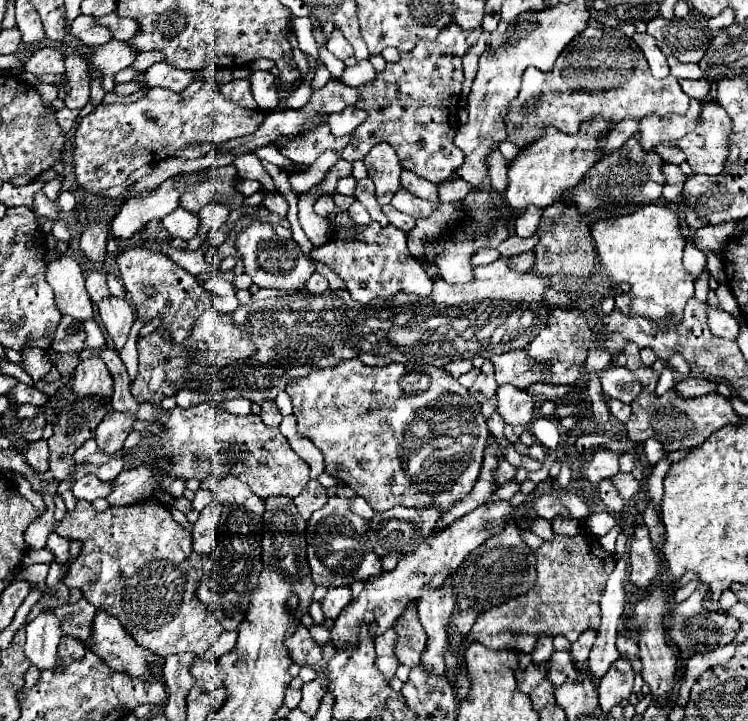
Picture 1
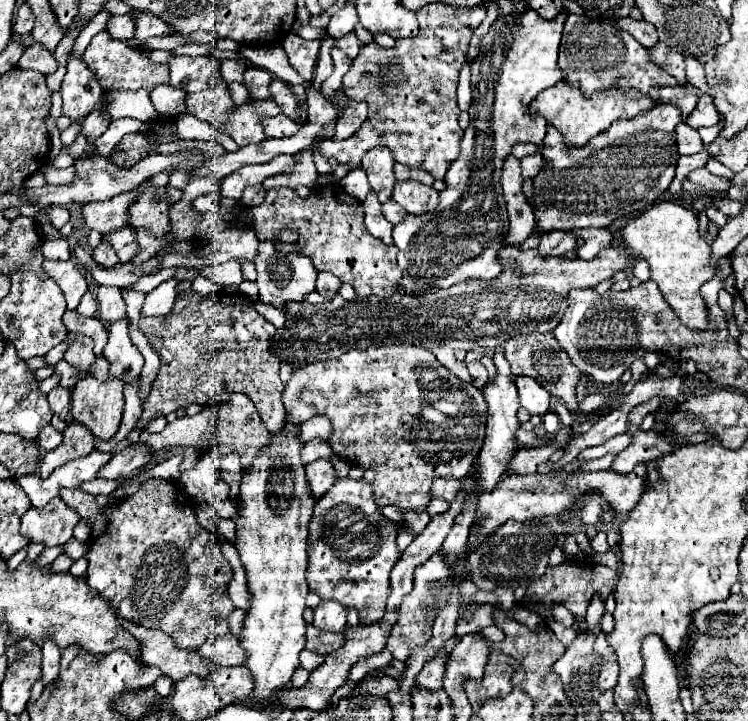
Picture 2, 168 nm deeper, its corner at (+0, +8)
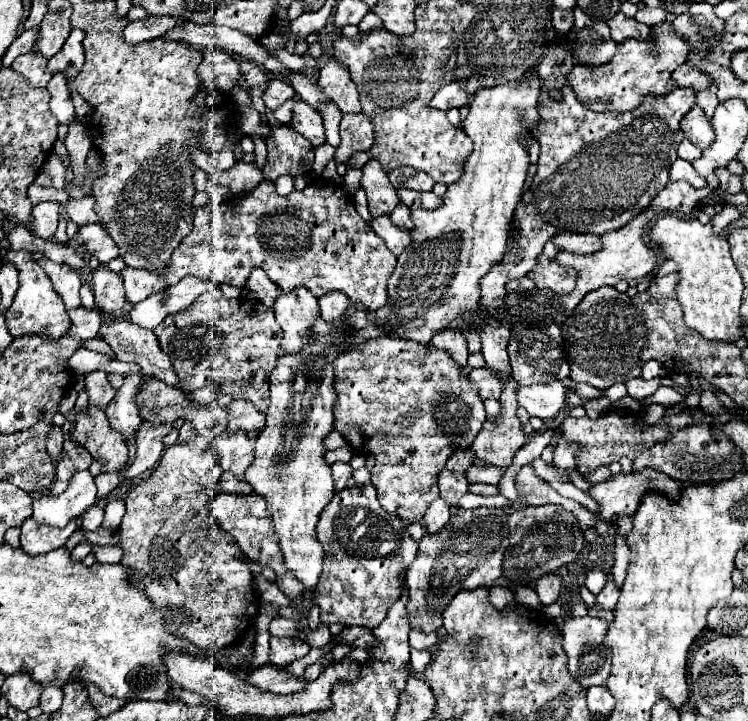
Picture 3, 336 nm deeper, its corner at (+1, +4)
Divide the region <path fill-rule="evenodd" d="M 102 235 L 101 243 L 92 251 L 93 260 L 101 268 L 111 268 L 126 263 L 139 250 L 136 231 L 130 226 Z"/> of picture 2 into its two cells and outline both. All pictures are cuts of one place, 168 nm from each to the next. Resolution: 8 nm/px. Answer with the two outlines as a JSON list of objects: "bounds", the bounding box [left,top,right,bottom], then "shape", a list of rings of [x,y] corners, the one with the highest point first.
[{"bounds":[102,226,139,263],"shape":[[[125,226],[124,228],[119,228],[119,230],[113,230],[113,232],[102,235],[102,240],[108,242],[115,250],[120,263],[128,262],[139,250],[136,231],[130,228],[130,226]]]},{"bounds":[92,240,120,268],"shape":[[[102,240],[101,243],[92,251],[93,260],[101,268],[111,268],[120,264],[119,257],[108,242]]]}]

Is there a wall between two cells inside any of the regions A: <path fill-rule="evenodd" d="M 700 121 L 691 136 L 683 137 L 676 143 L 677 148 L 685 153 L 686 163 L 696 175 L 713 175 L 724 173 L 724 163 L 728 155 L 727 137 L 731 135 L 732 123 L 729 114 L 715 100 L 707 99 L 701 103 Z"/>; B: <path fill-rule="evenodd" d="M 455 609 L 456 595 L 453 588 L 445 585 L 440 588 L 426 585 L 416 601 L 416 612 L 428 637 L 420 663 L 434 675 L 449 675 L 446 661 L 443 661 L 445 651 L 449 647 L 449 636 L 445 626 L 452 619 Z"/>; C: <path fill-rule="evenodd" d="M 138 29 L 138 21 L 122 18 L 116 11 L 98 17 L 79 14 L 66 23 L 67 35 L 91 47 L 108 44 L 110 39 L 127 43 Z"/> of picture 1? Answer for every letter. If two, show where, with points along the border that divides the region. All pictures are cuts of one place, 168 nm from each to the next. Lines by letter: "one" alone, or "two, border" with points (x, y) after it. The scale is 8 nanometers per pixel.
A: one
B: one
C: two, border (93, 18), (106, 28), (112, 38)

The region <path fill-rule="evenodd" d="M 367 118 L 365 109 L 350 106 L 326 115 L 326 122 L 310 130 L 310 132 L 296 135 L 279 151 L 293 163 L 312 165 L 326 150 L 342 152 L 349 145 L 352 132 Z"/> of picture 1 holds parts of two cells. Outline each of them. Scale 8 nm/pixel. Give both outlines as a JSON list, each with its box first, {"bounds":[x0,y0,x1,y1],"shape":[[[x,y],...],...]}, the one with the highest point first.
[{"bounds":[326,106,367,136],"shape":[[[350,106],[336,112],[334,115],[326,115],[326,123],[331,129],[330,132],[335,136],[352,135],[359,125],[367,118],[367,111],[365,109]]]},{"bounds":[279,122,351,165],"shape":[[[326,122],[310,130],[310,132],[296,135],[285,146],[279,147],[279,151],[293,163],[312,165],[326,150],[342,152],[349,145],[351,135],[335,136],[330,132]]]}]

